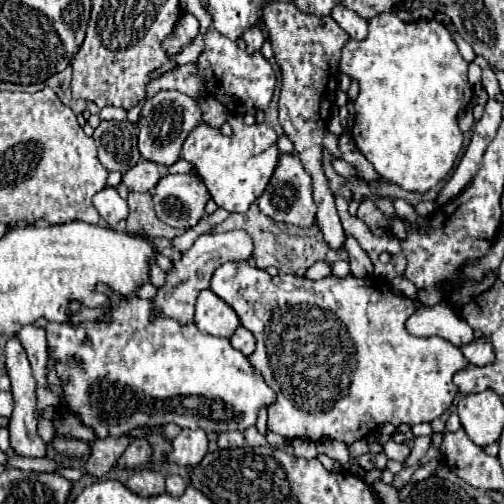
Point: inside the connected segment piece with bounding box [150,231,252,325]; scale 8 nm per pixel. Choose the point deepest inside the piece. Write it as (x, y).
(191, 273)

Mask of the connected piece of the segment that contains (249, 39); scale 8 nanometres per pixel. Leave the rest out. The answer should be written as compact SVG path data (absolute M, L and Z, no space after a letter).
M260 25L250 27L248 31L244 31L242 39L246 41L248 49L252 49L252 53L254 53L254 51L260 51L260 47L262 47L262 43L264 43L264 33L262 33L262 27L260 27Z

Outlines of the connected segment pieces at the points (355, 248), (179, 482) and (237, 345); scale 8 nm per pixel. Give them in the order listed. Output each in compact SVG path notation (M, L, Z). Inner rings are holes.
M346 237L346 251L348 251L348 261L350 261L350 273L356 277L364 277L364 275L372 275L372 261L366 255L366 251L358 245L358 241L354 237Z
M168 475L166 477L166 493L174 495L174 497L180 497L184 493L184 489L186 489L186 483L180 475Z
M246 327L236 329L236 333L232 335L230 343L232 343L232 347L234 347L234 349L240 349L244 355L252 355L252 353L254 353L254 349L256 349L254 333L252 333L252 331L248 331Z

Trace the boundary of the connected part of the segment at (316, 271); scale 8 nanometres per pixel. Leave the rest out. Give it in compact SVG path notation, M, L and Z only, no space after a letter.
M318 261L316 265L312 265L308 271L306 271L306 279L324 279L324 277L328 277L330 275L330 263L326 263L326 261Z

